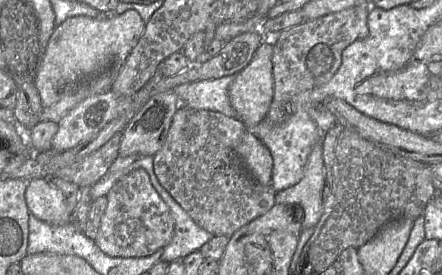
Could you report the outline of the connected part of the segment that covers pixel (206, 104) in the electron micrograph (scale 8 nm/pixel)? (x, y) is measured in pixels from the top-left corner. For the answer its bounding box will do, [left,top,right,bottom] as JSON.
[173,75,237,118]

